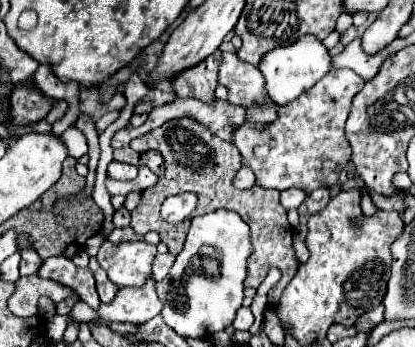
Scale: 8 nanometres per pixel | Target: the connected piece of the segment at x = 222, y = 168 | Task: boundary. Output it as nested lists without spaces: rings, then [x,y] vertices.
[[[181,117],[181,119],[173,119],[169,123],[165,123],[159,129],[153,129],[137,139],[131,141],[131,149],[135,149],[135,145],[149,145],[149,149],[155,149],[163,155],[165,159],[165,173],[163,179],[159,177],[159,181],[145,189],[141,195],[139,205],[131,211],[131,227],[145,235],[149,231],[157,231],[161,235],[161,241],[169,247],[169,251],[173,255],[181,253],[181,247],[185,243],[187,237],[187,229],[191,223],[191,217],[185,219],[179,225],[171,225],[167,221],[161,219],[161,203],[169,197],[169,195],[177,195],[177,193],[195,193],[197,195],[197,213],[195,215],[203,215],[209,213],[211,209],[233,209],[241,215],[241,219],[251,227],[251,243],[253,243],[253,255],[249,257],[247,263],[247,279],[245,279],[245,287],[259,287],[261,281],[267,277],[267,271],[271,267],[277,267],[281,271],[281,279],[279,283],[269,291],[269,305],[277,305],[279,297],[283,293],[283,289],[287,287],[287,283],[293,279],[299,263],[295,259],[293,253],[293,227],[287,221],[287,211],[285,207],[281,207],[279,203],[279,191],[277,189],[263,189],[263,187],[251,187],[247,191],[239,191],[233,187],[233,177],[242,167],[241,155],[237,151],[237,147],[233,147],[233,143],[227,143],[219,137],[215,137],[205,125],[197,123],[193,117]]]

